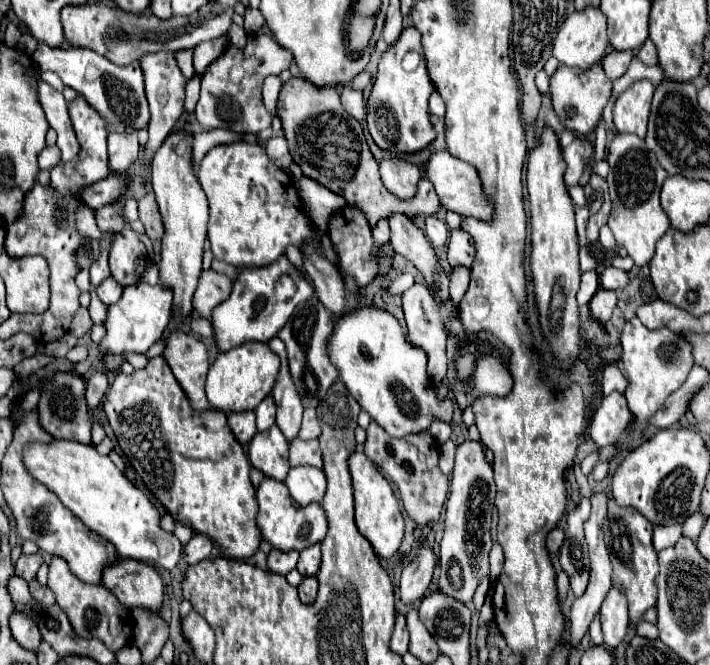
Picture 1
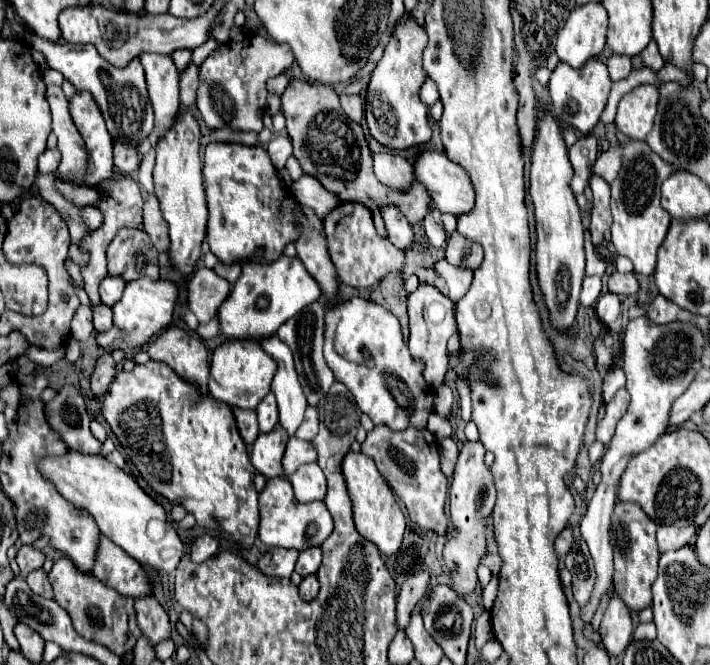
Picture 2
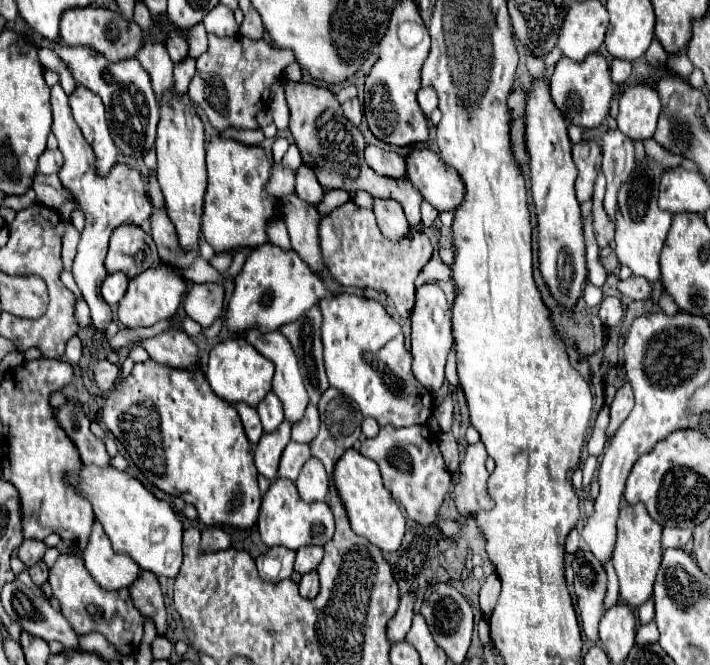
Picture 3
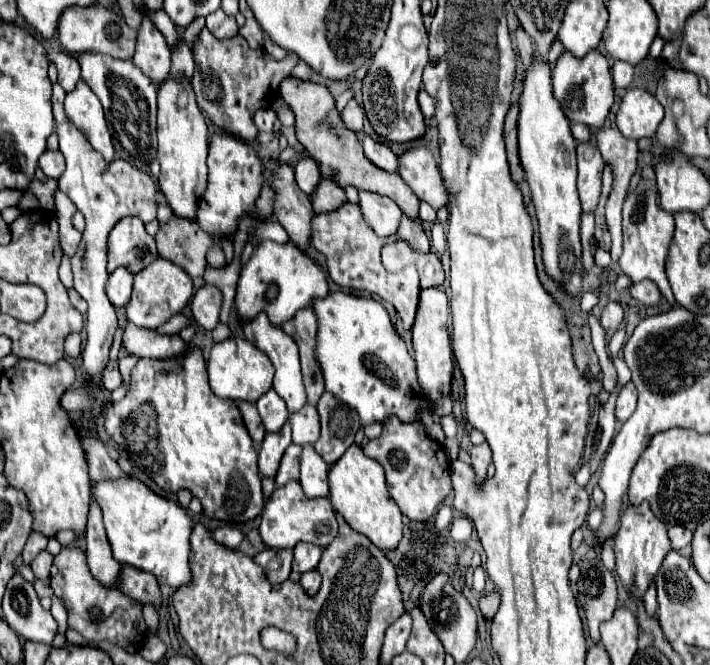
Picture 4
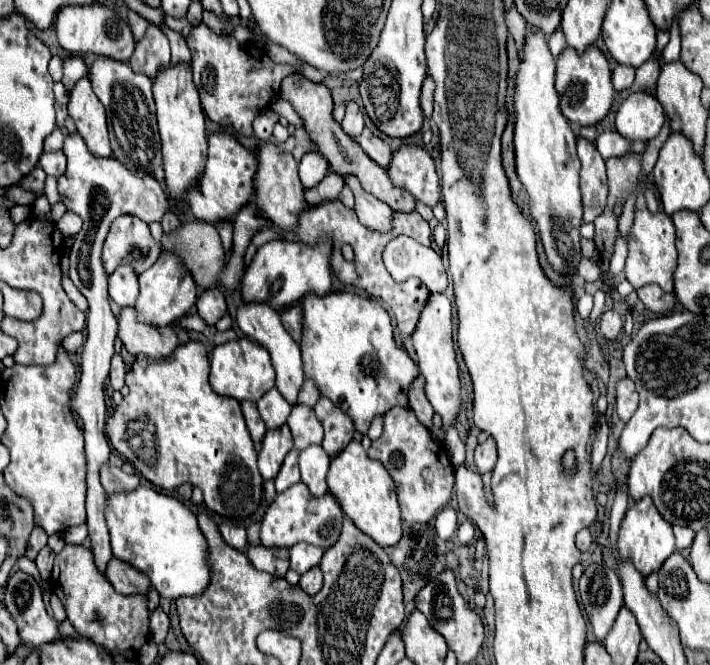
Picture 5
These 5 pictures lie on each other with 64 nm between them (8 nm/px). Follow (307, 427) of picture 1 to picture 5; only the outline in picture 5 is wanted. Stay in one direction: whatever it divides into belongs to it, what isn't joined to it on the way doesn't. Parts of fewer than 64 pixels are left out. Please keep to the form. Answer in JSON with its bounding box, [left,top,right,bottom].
[286,404,324,450]

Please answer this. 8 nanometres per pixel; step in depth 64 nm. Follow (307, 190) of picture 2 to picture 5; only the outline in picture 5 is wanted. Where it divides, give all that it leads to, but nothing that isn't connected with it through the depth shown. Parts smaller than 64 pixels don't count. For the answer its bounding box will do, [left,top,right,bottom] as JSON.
[300,152,328,188]

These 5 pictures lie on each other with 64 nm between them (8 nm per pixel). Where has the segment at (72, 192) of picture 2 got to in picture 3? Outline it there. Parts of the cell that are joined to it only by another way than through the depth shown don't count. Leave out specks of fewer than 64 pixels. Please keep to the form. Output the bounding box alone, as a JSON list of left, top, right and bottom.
[34,174,74,210]

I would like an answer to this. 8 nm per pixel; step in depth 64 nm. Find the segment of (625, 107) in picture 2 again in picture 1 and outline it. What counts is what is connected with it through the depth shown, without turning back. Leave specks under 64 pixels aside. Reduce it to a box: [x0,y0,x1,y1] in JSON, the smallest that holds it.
[614,80,654,136]

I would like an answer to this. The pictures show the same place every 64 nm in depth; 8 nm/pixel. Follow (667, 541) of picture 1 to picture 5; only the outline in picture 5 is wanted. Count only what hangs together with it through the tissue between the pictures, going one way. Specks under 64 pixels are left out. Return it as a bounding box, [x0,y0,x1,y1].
[674,526,694,548]

